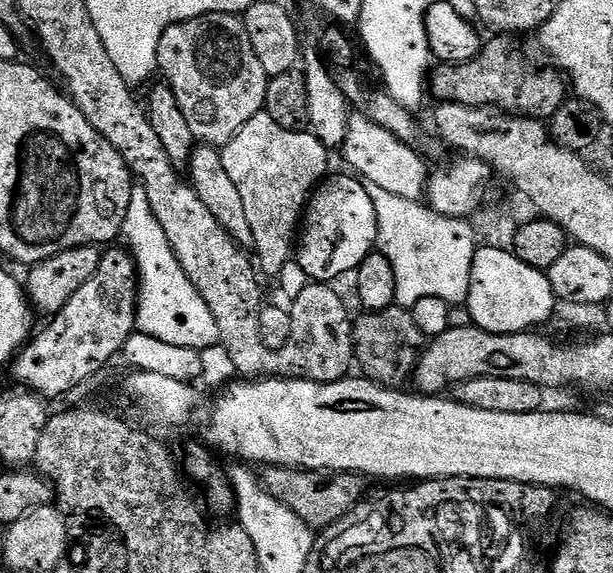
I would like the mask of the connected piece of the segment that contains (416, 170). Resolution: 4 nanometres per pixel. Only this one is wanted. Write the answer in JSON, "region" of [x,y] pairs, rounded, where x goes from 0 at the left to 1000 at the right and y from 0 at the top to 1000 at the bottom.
{"region":[[[595,204],[573,215],[555,258],[563,279],[579,293],[576,298],[589,311],[608,316],[617,328],[638,335],[643,342],[684,351],[697,330],[698,293],[675,265],[670,253],[662,253],[617,216]]]}

